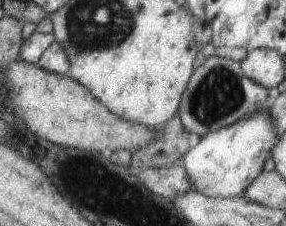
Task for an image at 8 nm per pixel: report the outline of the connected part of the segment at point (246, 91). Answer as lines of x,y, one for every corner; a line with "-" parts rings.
211,57
193,71
187,89
181,97
179,103
179,113
177,117
181,119
183,127
189,133
197,133
199,139
205,137
207,133
215,133
219,129
231,127
235,123
239,123
241,119
253,117
259,111
269,107
269,97
267,97
265,87
261,87
259,83
253,83
249,77
243,75
241,63
231,61
231,59
221,59
221,57

